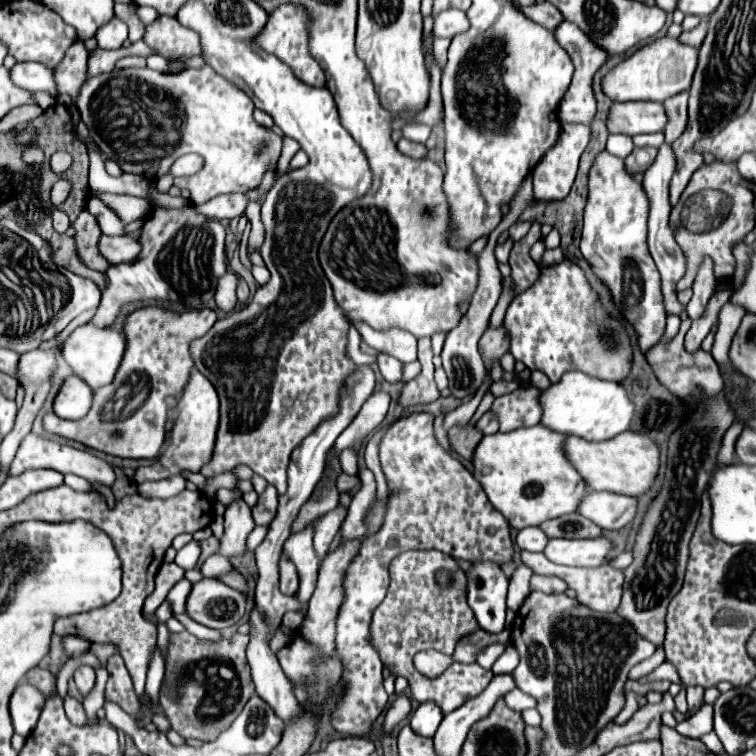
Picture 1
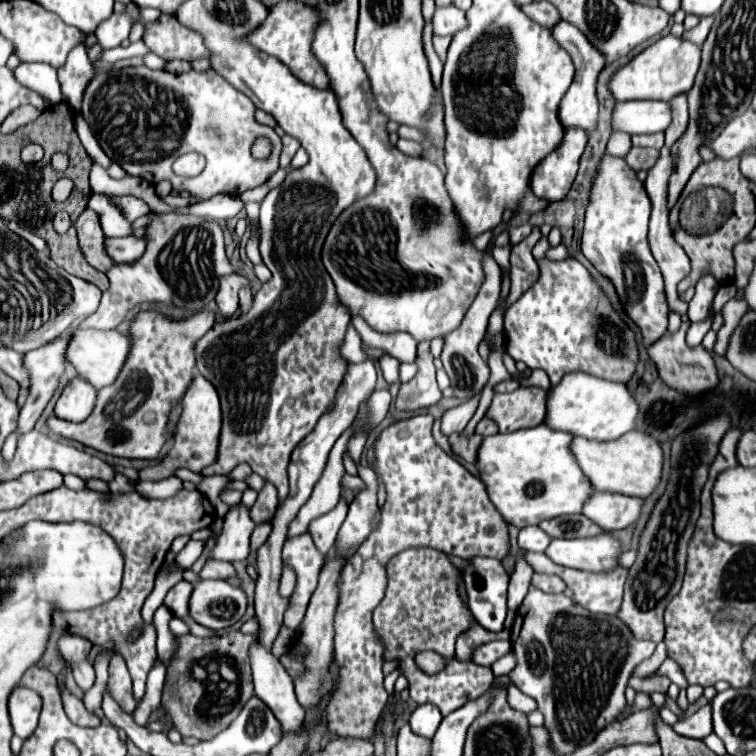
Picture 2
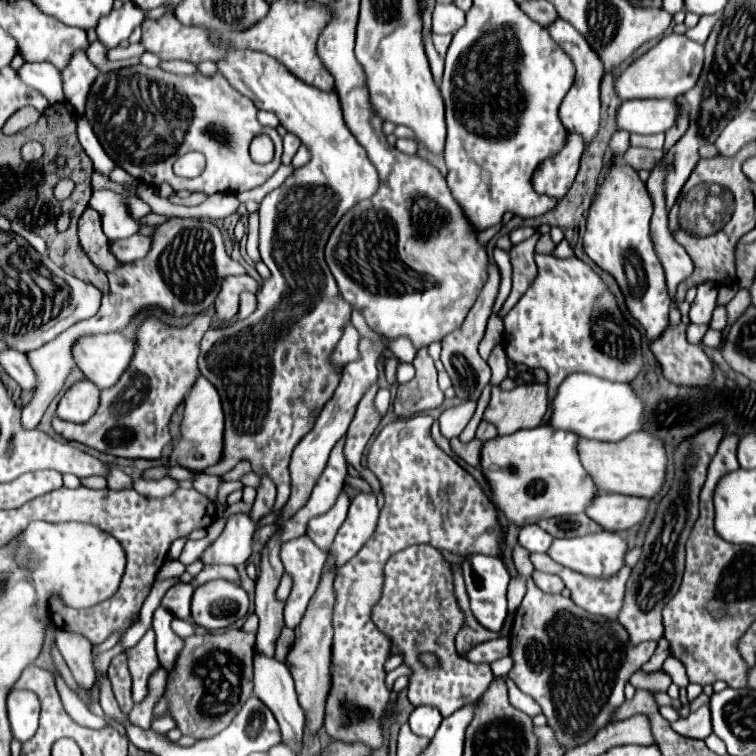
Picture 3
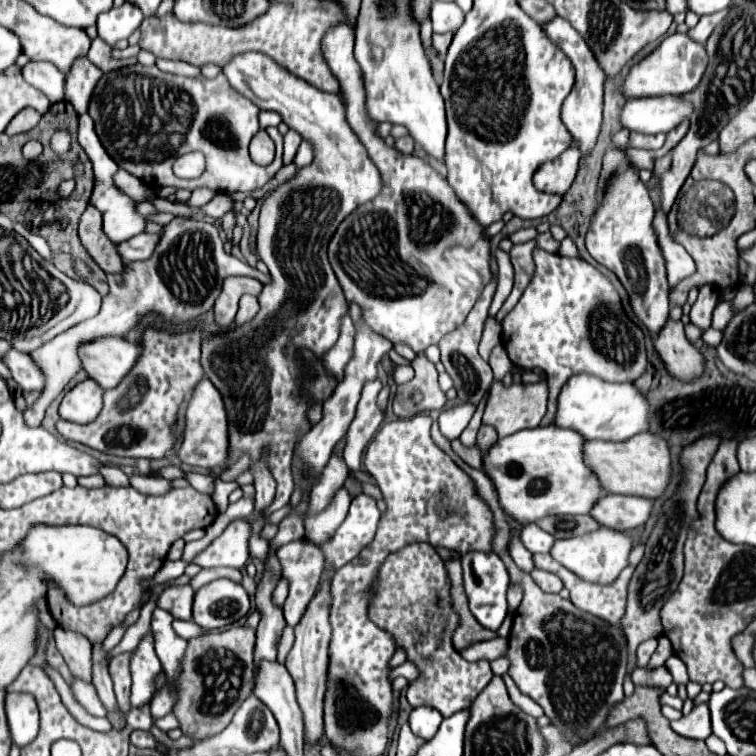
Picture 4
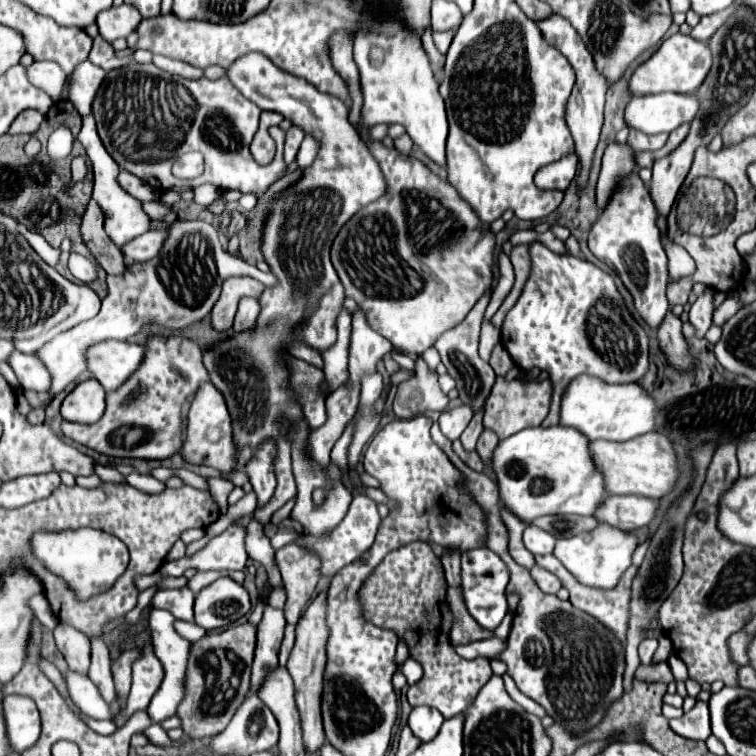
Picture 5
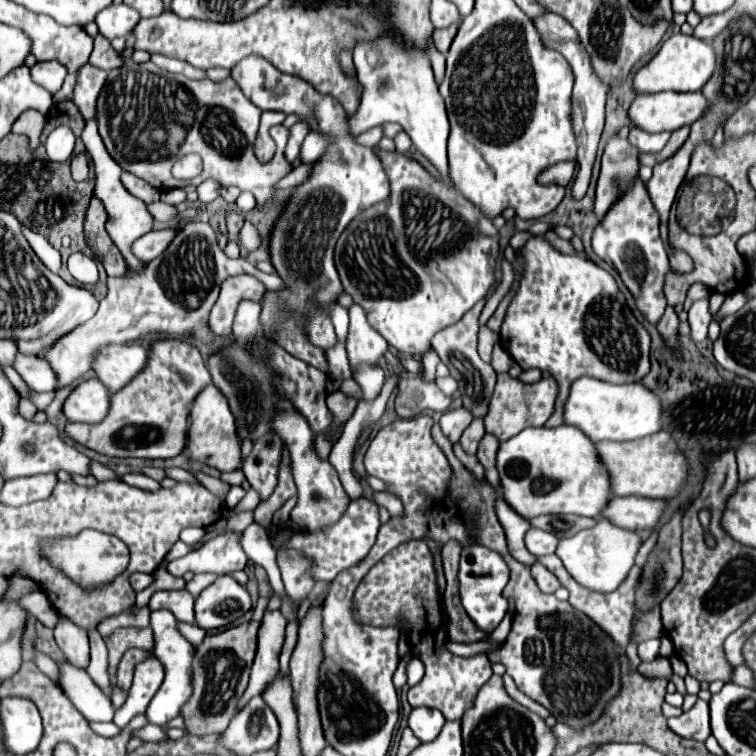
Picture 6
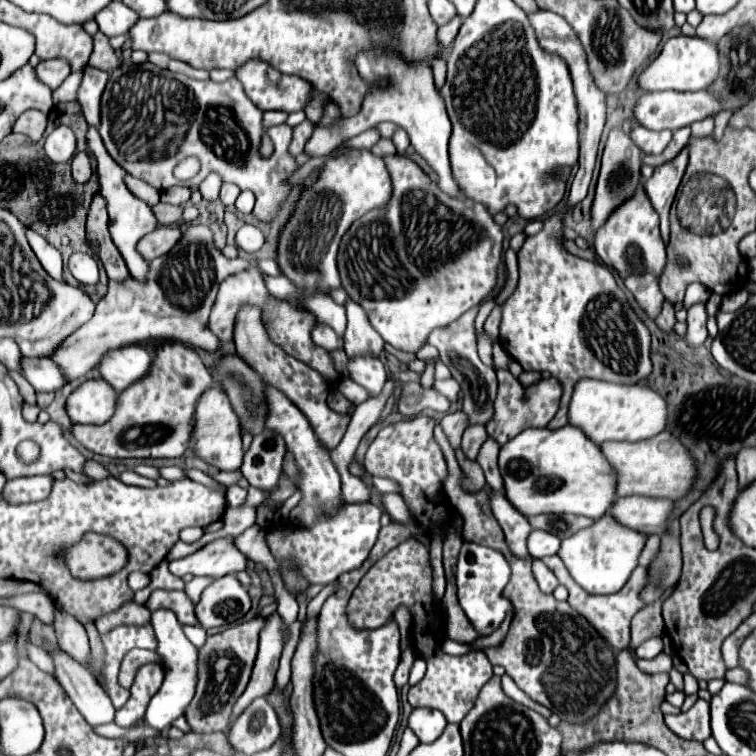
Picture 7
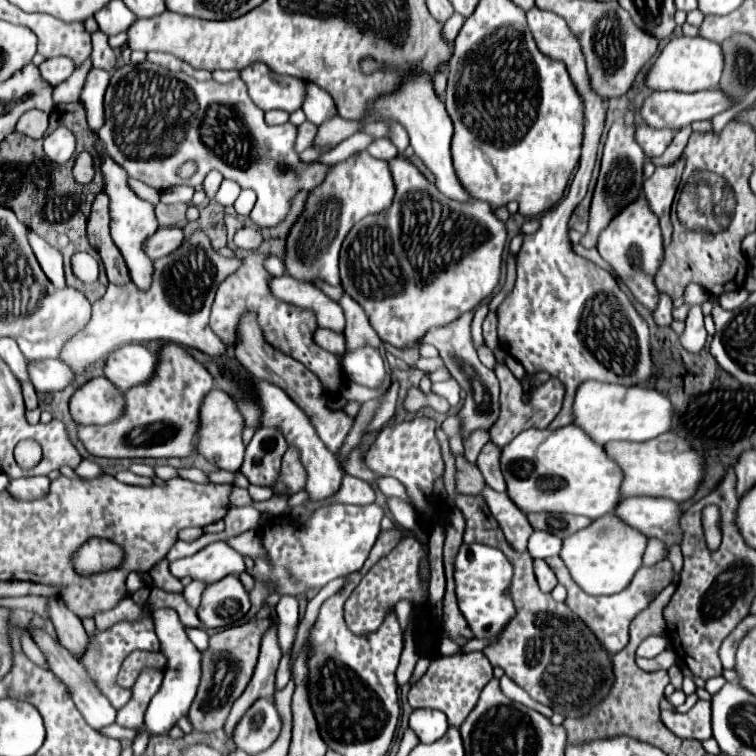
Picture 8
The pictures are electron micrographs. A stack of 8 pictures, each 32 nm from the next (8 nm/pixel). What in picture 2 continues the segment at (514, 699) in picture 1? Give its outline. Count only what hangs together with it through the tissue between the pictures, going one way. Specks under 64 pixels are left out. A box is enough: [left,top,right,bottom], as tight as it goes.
[508,696,536,712]

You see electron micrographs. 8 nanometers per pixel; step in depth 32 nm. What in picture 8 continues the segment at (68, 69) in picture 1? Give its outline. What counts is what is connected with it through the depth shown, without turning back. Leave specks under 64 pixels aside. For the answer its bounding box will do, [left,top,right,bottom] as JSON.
[80,68,110,130]

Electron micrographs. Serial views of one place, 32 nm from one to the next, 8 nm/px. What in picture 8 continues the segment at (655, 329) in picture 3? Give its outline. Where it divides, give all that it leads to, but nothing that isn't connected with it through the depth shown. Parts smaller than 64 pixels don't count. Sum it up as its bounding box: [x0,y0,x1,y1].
[596,196,664,312]

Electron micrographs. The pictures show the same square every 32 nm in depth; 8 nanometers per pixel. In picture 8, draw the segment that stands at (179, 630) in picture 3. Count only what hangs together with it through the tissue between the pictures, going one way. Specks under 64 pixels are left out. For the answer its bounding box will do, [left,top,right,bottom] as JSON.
[186,628,208,652]

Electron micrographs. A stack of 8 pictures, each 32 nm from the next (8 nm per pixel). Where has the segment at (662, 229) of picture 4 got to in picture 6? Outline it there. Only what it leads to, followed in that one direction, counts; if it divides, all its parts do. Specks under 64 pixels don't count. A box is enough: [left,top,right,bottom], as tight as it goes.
[668,246,694,274]

